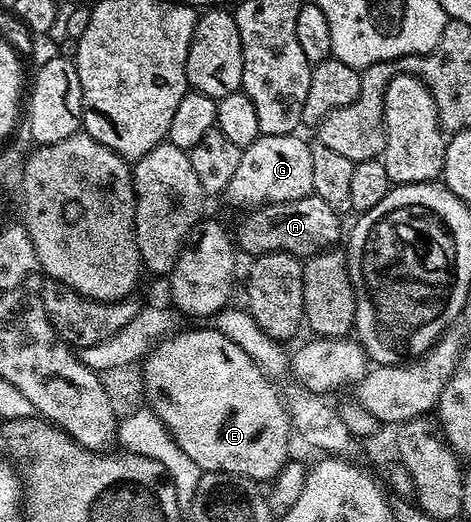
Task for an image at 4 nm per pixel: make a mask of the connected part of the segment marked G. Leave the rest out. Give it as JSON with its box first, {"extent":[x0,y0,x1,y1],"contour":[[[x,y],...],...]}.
{"extent":[223,133,314,208],"contour":[[[299,133],[286,136],[261,134],[258,140],[254,140],[254,144],[244,147],[242,161],[238,163],[234,177],[223,192],[223,197],[228,198],[229,204],[255,208],[309,197],[314,184],[310,145],[300,137]]]}

